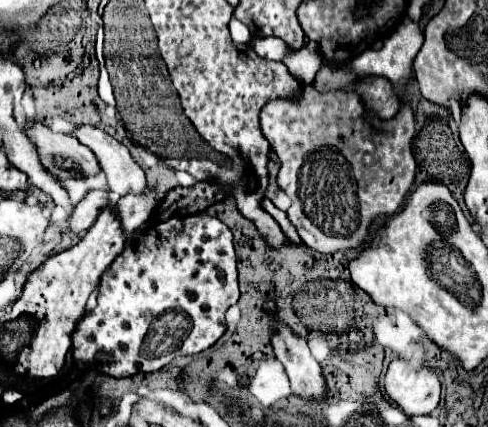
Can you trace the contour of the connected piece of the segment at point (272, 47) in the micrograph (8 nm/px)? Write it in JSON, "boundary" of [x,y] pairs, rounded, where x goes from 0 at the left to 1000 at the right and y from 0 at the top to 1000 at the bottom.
{"boundary":[[[547,87],[547,91],[523,91],[518,96],[518,115],[531,133],[539,138],[555,138],[555,143],[580,143],[580,133],[588,129],[592,110],[584,105],[584,96],[572,96],[564,87]]]}

